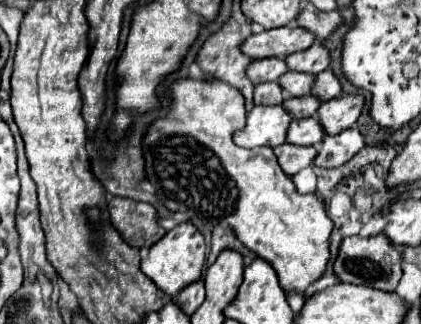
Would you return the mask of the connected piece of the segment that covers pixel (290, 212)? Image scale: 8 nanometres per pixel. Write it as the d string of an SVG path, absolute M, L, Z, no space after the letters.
M179 80L175 82L173 86L173 108L171 112L165 116L165 118L159 118L155 120L151 126L149 126L149 132L145 134L143 138L143 152L145 152L145 170L147 170L147 180L155 186L155 192L159 196L159 200L171 210L171 212L177 212L185 218L201 218L201 220L207 220L207 222L217 222L217 220L225 220L237 234L237 238L253 252L257 252L263 260L267 260L273 270L277 272L279 276L279 282L281 282L281 288L283 290L295 290L295 292L301 292L305 294L307 288L311 286L311 282L315 282L317 278L323 276L325 272L325 266L327 266L327 260L329 260L329 234L333 230L333 222L327 218L327 212L325 212L325 202L319 200L317 194L301 194L297 192L297 188L293 186L293 180L289 176L283 174L277 158L275 158L275 152L273 148L269 146L259 146L259 148L253 148L253 150L247 150L247 148L241 148L241 146L235 146L233 142L233 134L235 130L243 130L243 122L247 120L247 110L245 110L245 98L239 90L231 88L229 84L225 82L219 82L219 80L213 80L213 82L199 82L199 80Z

